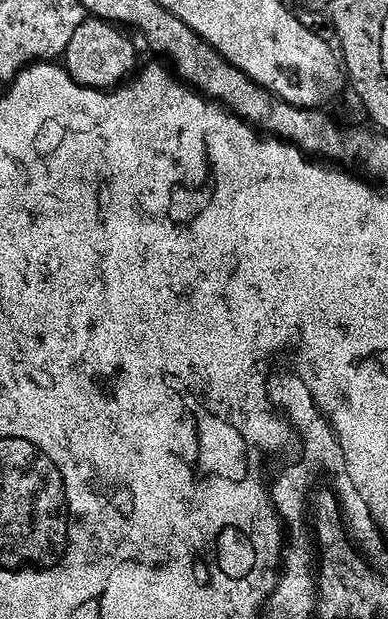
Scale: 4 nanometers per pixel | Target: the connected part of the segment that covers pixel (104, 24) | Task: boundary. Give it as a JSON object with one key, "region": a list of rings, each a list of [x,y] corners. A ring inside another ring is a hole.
{"region":[[[91,16],[81,23],[76,35],[68,44],[64,56],[64,68],[78,85],[107,91],[119,88],[139,68],[138,49],[130,42],[129,36],[131,37],[131,34],[115,22]],[[130,72],[132,73],[129,75]]]}

